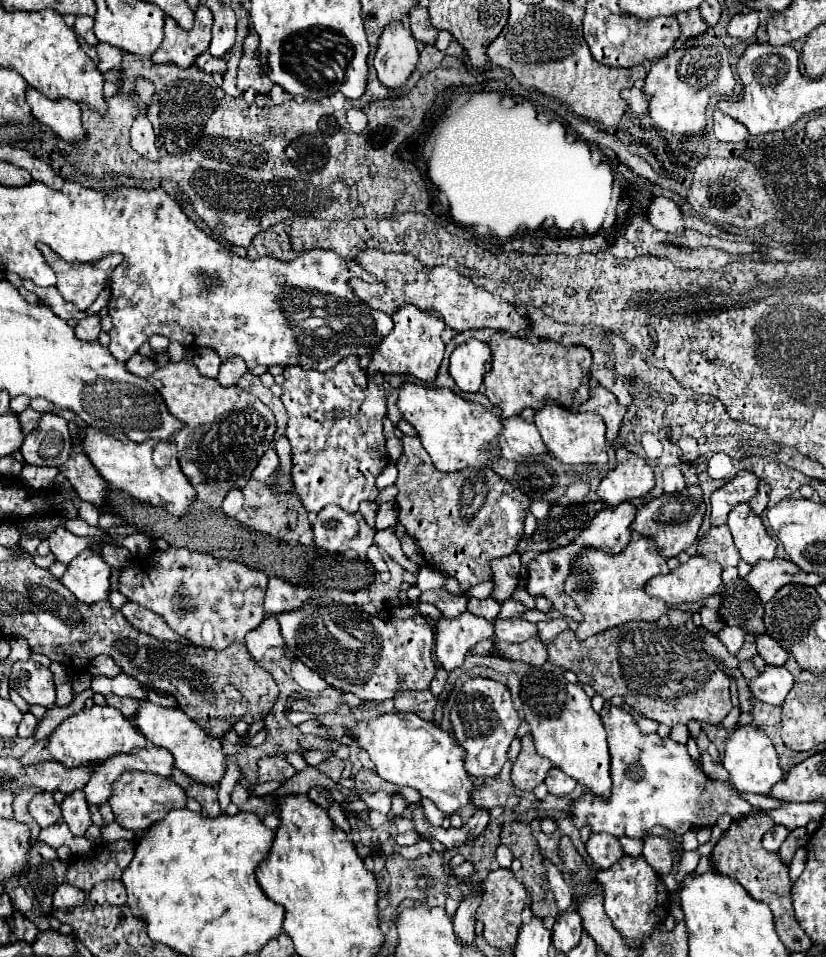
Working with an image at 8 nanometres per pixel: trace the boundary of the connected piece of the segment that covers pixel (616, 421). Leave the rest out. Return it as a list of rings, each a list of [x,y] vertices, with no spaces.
[[[602,385],[592,387],[590,399],[580,405],[580,411],[594,411],[594,413],[600,413],[604,417],[604,423],[606,423],[606,439],[608,441],[614,441],[618,437],[622,419],[626,415],[626,407],[622,407],[616,401],[616,395],[610,393],[608,389],[604,389]]]

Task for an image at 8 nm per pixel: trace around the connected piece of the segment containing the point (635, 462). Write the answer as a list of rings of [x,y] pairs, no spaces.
[[[616,451],[618,465],[612,469],[600,483],[598,495],[608,505],[620,505],[622,501],[630,501],[646,495],[654,489],[654,473],[646,459],[626,451]]]

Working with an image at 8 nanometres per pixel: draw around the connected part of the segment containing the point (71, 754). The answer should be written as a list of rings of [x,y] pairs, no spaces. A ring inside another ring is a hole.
[[[94,705],[92,709],[82,709],[80,713],[68,717],[64,723],[60,723],[54,733],[50,735],[50,753],[56,761],[68,767],[78,767],[78,765],[92,765],[92,763],[102,763],[108,757],[120,755],[120,753],[130,753],[136,747],[146,747],[144,735],[128,721],[124,715],[114,709],[114,707],[100,707]]]

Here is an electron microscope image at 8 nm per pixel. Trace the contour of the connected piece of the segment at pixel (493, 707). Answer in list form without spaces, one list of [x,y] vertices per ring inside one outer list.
[[[488,678],[468,679],[456,697],[456,703],[450,711],[450,721],[458,745],[466,751],[464,769],[468,771],[468,775],[496,777],[508,759],[508,747],[520,727],[520,715],[506,685]]]

